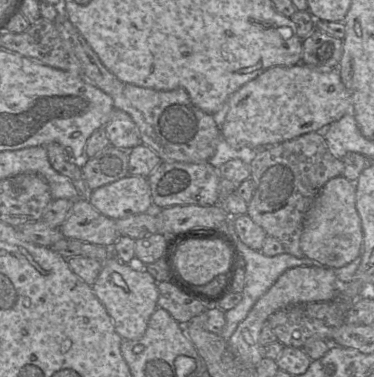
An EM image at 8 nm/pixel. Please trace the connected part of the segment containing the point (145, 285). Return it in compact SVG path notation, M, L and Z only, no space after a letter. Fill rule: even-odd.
M115 256L103 262L92 289L113 319L117 333L123 340L137 340L146 332L150 317L158 307L159 291L156 280L147 271L137 271Z

